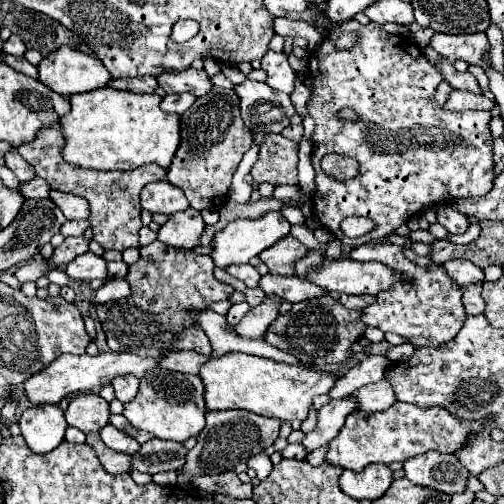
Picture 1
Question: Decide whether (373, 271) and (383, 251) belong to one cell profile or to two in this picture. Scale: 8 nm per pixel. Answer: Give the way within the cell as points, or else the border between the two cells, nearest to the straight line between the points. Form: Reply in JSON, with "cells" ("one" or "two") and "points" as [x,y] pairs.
{"cells":"two","points":[[350,259],[356,260],[357,262],[381,262],[382,264],[385,264],[387,267],[393,268],[395,271],[402,271],[404,273]]}

